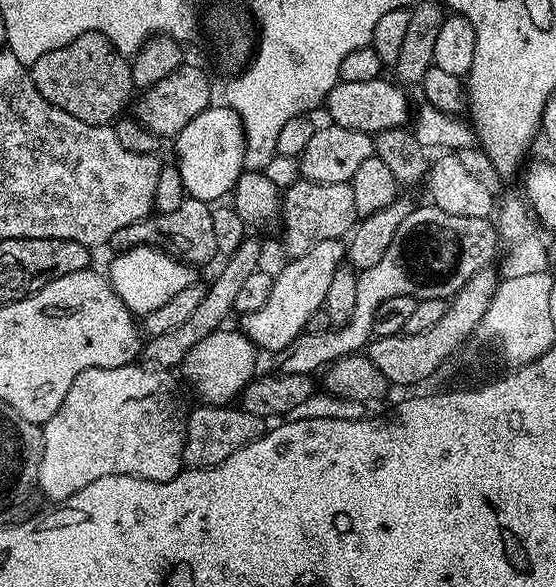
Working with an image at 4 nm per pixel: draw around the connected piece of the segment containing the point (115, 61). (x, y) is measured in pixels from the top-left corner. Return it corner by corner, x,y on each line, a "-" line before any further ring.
99,32
80,34
80,38
68,42
68,46
48,50
48,54
29,65
28,71
36,90
40,90
49,104
72,114
72,118
80,118
85,124
113,125
125,113
122,111
126,103
128,108
136,92
130,60
117,52
112,42

